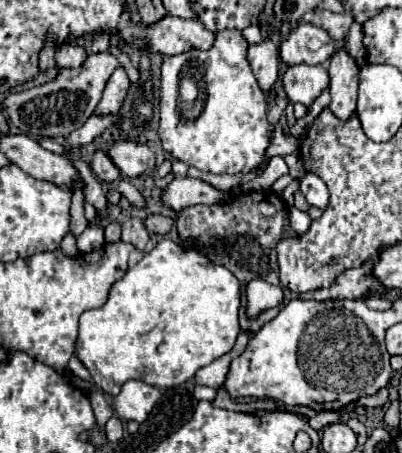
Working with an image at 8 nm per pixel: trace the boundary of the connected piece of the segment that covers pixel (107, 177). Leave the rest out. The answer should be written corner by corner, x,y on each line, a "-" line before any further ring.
104,150
94,152
90,166
92,166
92,170
94,170
98,180
116,182
120,178
120,170
116,170
116,164
108,158
108,154
104,154

